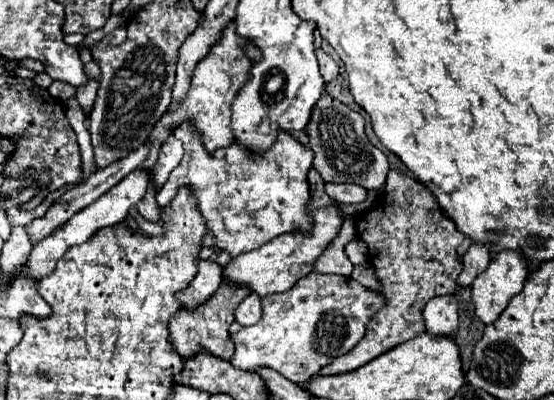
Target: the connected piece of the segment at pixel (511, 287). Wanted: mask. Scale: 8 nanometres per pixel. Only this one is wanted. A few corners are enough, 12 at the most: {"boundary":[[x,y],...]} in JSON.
{"boundary":[[498,253],[472,285],[474,313],[494,323],[522,291],[528,265]]}

